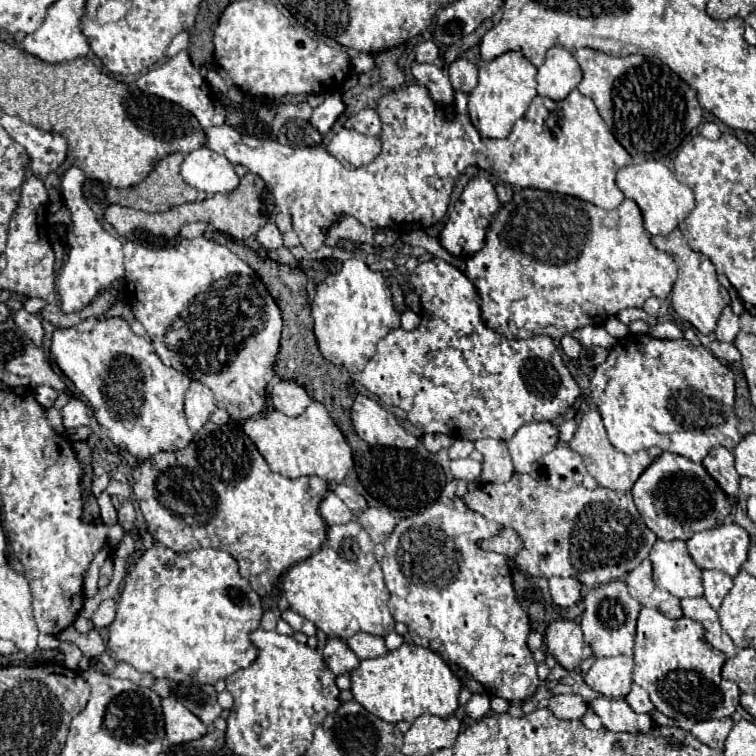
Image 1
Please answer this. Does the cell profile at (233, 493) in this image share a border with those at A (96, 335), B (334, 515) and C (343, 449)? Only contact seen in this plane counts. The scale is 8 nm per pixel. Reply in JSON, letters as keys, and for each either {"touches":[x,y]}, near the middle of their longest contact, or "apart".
{"A":{"touches":[168,450]},"B":{"touches":[319,511]},"C":{"touches":[264,458]}}

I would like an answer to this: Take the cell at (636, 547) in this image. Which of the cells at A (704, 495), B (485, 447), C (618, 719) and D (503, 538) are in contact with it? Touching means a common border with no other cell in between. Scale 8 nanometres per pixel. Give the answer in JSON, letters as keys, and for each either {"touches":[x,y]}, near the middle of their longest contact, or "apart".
{"A":{"touches":[641,516]},"B":{"touches":[496,482]},"C":"apart","D":{"touches":[520,539]}}

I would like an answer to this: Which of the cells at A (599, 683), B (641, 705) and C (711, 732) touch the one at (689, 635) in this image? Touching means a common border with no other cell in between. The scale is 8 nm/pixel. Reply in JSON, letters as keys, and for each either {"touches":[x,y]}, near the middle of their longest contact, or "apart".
{"A":{"touches":[631,670]},"B":{"touches":[647,693]},"C":{"touches":[707,719]}}

